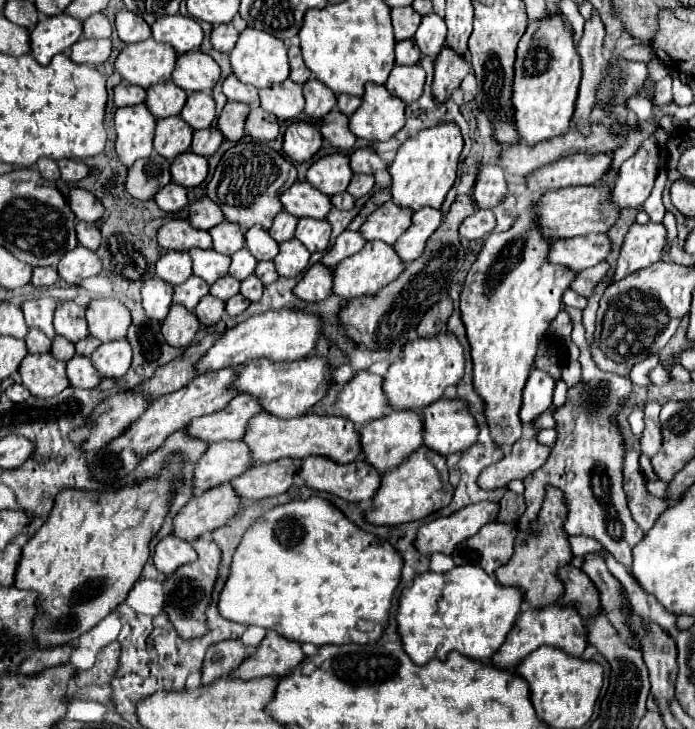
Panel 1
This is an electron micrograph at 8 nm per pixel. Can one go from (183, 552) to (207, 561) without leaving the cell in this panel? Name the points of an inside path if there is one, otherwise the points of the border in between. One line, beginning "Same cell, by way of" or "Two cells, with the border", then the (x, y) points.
Two cells, with the border (166, 577), (174, 574), (184, 564), (197, 560), (196, 551), (191, 543)

